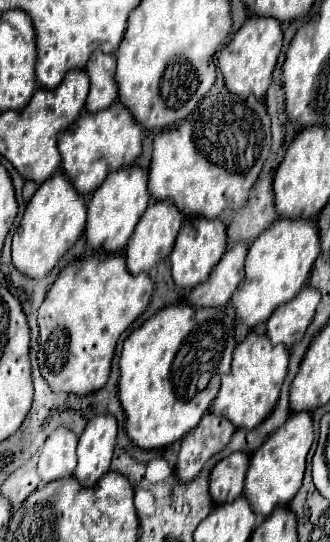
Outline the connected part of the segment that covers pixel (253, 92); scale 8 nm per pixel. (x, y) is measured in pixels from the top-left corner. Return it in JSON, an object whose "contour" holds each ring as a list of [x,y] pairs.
{"contour":[[[248,18],[228,42],[228,50],[220,50],[218,66],[226,88],[236,96],[264,98],[272,82],[272,72],[282,48],[282,28],[274,18]]]}

